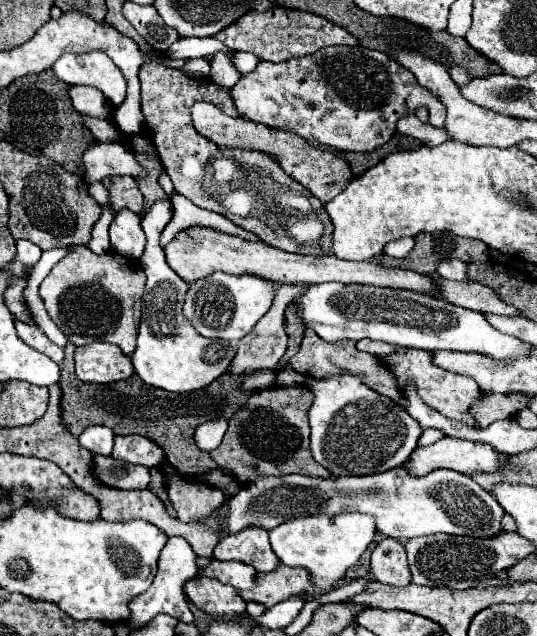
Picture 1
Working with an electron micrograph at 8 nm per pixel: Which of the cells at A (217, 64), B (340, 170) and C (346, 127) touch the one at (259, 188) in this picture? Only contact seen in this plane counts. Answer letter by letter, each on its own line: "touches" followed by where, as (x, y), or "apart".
A: touches (218, 85)
B: touches (246, 148)
C: touches (234, 103)

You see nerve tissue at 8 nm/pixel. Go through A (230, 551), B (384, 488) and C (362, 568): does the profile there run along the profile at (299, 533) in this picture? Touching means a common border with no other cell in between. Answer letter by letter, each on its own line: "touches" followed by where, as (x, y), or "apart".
A: touches (272, 548)
B: touches (331, 517)
C: touches (360, 556)

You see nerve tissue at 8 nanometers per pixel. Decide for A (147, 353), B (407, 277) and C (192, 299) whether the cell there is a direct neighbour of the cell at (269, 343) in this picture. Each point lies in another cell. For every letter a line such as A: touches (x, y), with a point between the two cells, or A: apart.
A: touches (232, 359)
B: touches (294, 284)
C: touches (260, 317)

